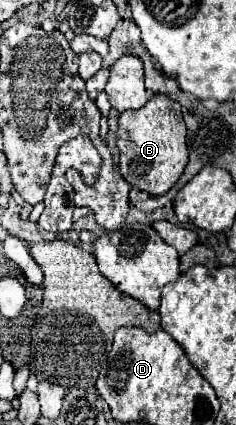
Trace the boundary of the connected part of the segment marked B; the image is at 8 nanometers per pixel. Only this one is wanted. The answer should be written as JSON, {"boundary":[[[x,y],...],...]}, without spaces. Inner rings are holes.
{"boundary":[[[153,94],[143,108],[125,110],[119,116],[117,130],[119,148],[119,170],[123,178],[147,194],[161,196],[181,178],[187,164],[187,144],[185,144],[185,122],[181,116],[181,106],[167,94]]]}

